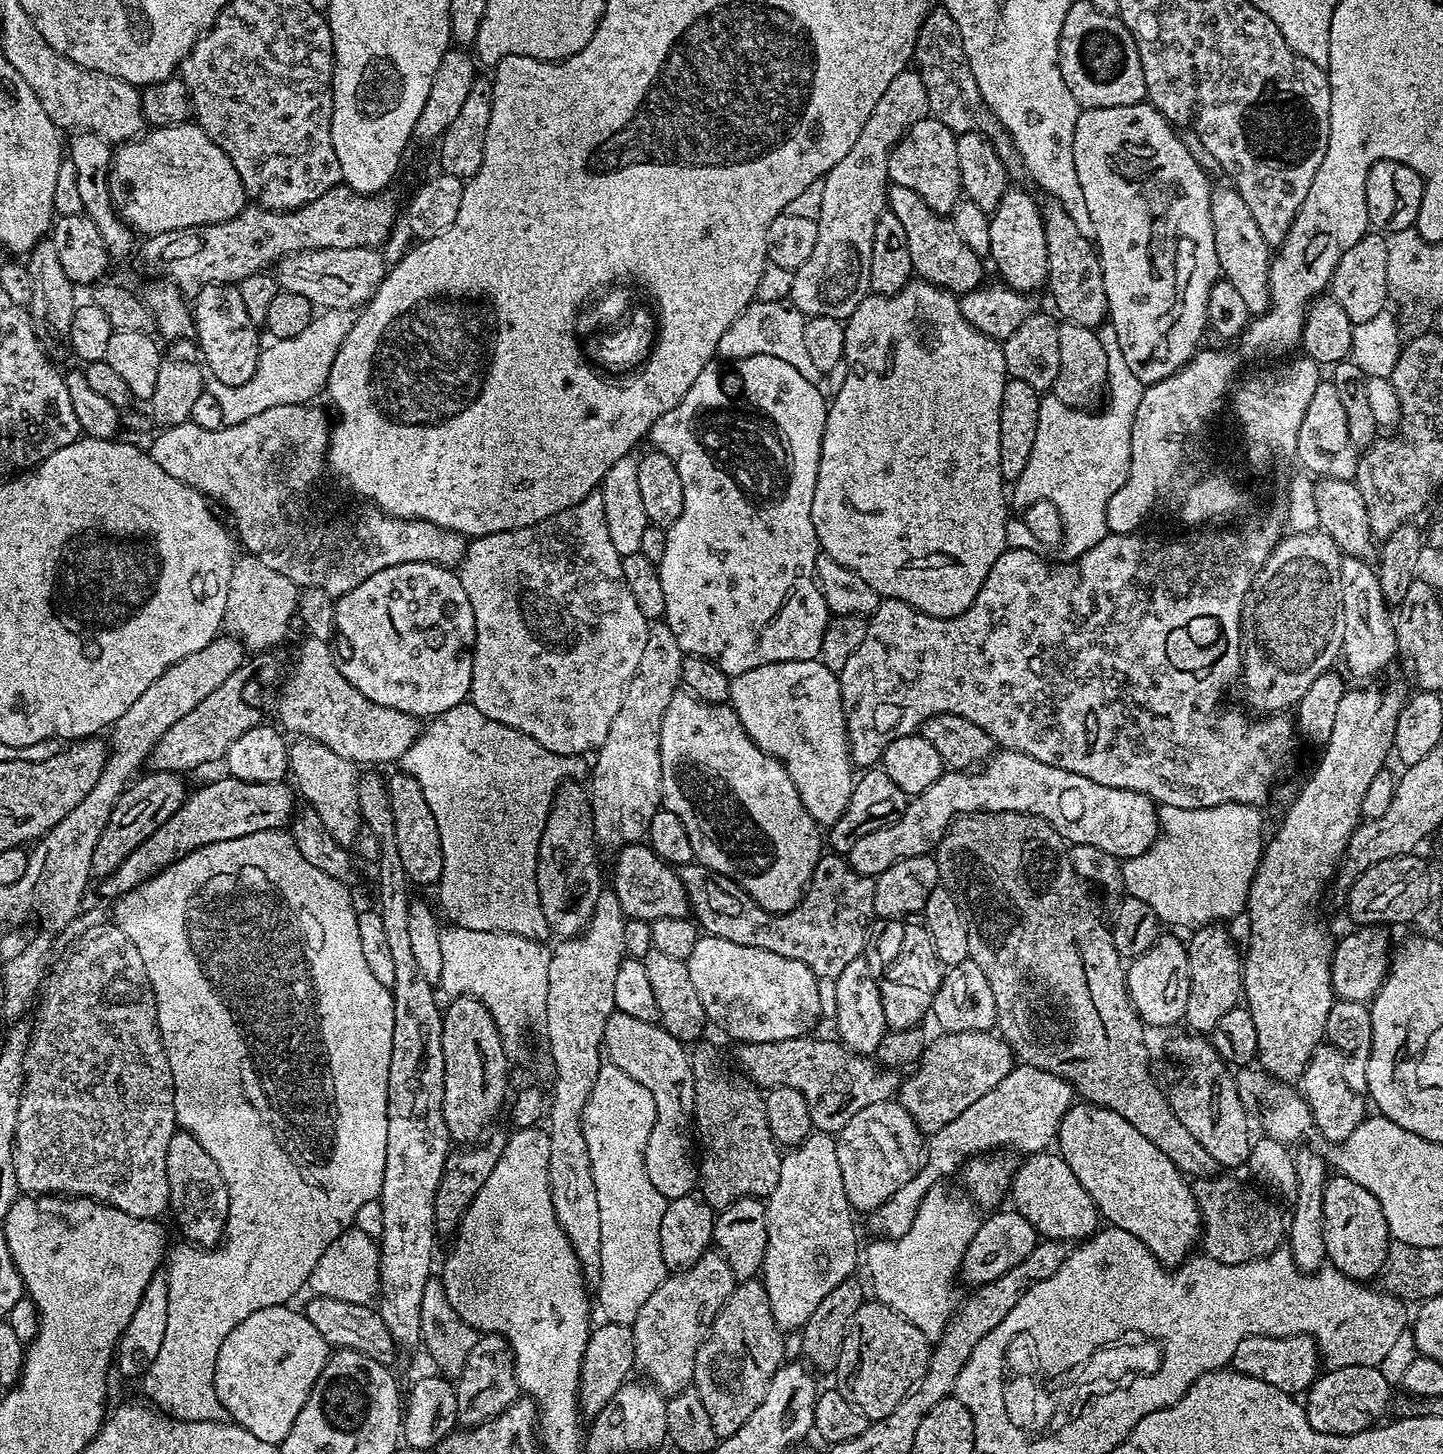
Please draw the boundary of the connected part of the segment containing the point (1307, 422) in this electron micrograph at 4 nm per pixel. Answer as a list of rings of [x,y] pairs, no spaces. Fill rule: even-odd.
[[[1321,382],[1318,390],[1314,390],[1314,398],[1306,406],[1306,418],[1302,418],[1302,430],[1298,430],[1295,459],[1320,478],[1352,480],[1355,477],[1360,456],[1351,438],[1342,394],[1338,394],[1335,383]]]

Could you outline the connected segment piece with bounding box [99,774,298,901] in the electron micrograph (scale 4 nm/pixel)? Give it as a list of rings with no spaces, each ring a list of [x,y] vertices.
[[[229,774],[222,776],[221,780],[212,780],[209,784],[202,785],[193,796],[191,793],[184,805],[167,822],[158,826],[158,830],[154,830],[154,834],[150,834],[150,838],[146,838],[146,842],[138,846],[138,850],[124,859],[118,870],[103,877],[99,881],[101,894],[119,901],[165,868],[175,864],[187,852],[214,842],[226,842],[250,834],[289,827],[298,808],[298,796],[291,783],[246,782]]]

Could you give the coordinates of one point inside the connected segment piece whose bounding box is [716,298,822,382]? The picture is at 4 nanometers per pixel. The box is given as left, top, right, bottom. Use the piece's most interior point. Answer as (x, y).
(774, 327)

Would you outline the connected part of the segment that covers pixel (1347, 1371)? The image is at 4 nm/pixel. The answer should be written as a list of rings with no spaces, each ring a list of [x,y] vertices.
[[[1355,1364],[1341,1368],[1329,1367],[1327,1371],[1319,1373],[1303,1401],[1304,1412],[1314,1430],[1335,1436],[1354,1436],[1377,1427],[1387,1417],[1384,1415],[1388,1412],[1394,1388],[1388,1384],[1379,1368]]]

